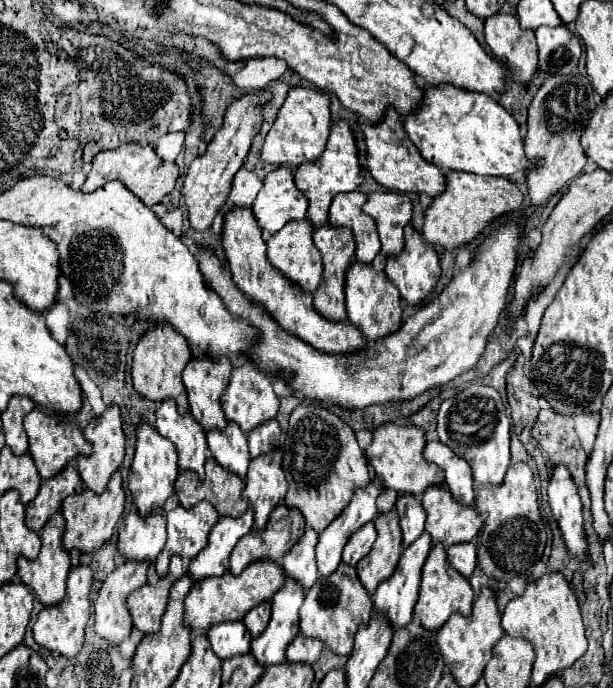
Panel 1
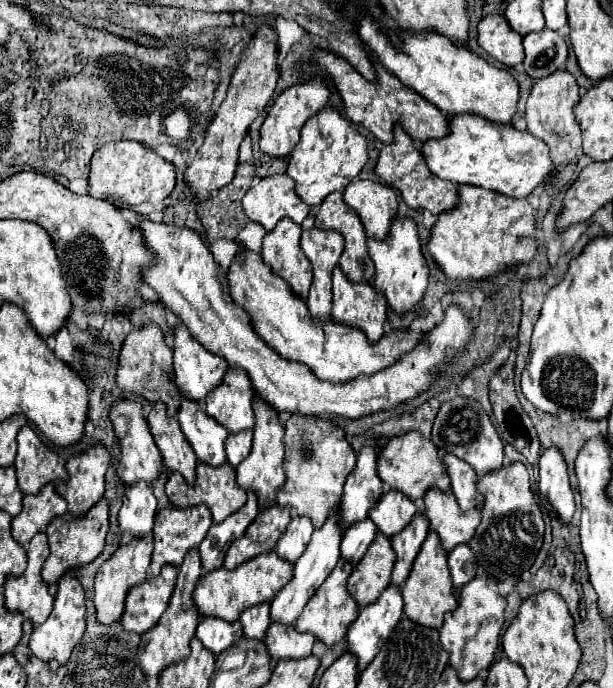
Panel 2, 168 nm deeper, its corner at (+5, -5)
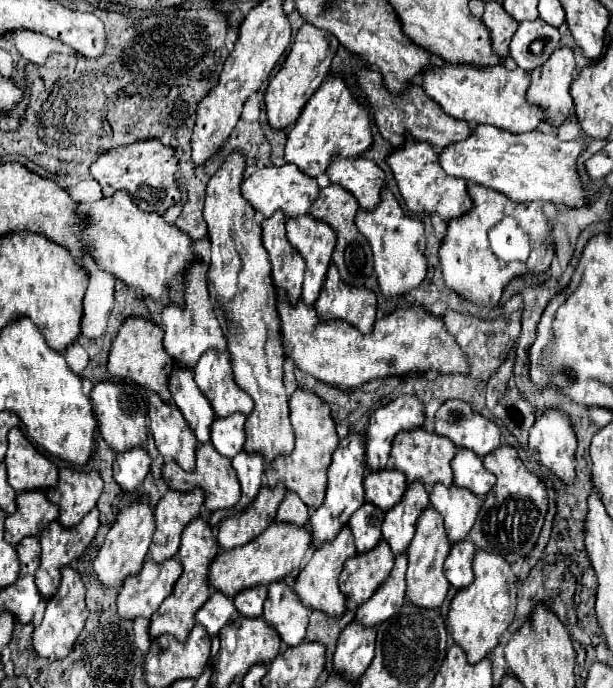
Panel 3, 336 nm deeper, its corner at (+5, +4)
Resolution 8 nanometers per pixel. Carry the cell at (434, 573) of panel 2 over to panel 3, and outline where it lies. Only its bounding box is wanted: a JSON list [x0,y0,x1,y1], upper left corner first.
[407,507,451,609]

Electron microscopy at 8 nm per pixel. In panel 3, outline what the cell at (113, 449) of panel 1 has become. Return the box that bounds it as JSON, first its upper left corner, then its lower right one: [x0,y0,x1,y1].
[47,469,103,527]

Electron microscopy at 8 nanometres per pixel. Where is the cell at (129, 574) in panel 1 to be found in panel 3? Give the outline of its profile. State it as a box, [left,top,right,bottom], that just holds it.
[93,495,155,587]

